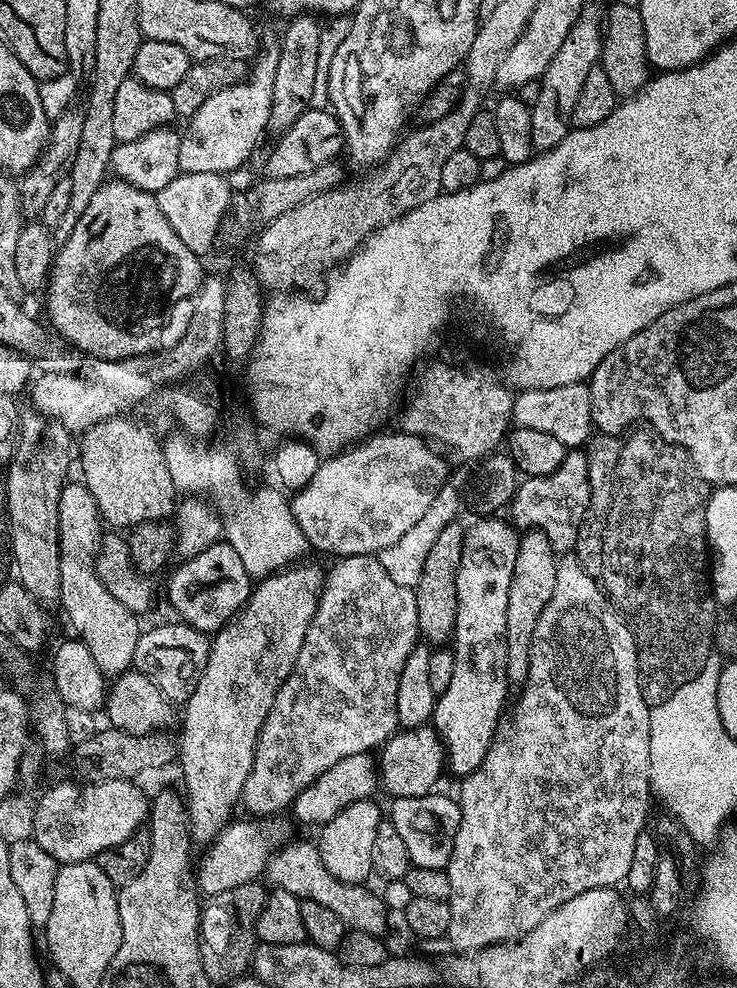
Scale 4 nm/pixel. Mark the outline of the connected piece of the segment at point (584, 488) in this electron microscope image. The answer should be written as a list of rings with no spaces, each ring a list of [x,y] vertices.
[[[568,450],[560,465],[550,474],[530,476],[519,481],[516,493],[512,495],[510,520],[517,529],[540,532],[556,553],[564,554],[576,547],[579,526],[584,520],[588,502],[590,482],[587,458],[583,451]]]

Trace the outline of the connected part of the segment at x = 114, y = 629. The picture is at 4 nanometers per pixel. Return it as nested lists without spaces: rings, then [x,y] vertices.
[[[83,482],[65,483],[60,490],[58,502],[58,534],[60,535],[60,598],[59,607],[64,607],[68,620],[72,623],[75,635],[86,646],[90,646],[90,654],[94,662],[98,662],[98,670],[102,670],[105,677],[115,678],[123,672],[129,671],[134,665],[134,652],[138,650],[138,638],[142,635],[142,627],[137,613],[126,610],[114,594],[110,594],[102,578],[96,573],[96,554],[102,543],[102,517],[98,510],[98,502],[94,502],[94,494]]]

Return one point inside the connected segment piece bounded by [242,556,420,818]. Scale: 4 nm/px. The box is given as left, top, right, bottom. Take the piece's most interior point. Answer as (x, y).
(340, 699)

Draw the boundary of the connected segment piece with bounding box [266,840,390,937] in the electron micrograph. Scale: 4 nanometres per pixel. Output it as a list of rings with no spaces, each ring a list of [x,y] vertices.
[[[304,840],[298,841],[297,844],[285,843],[273,852],[268,860],[266,876],[267,879],[273,880],[271,883],[275,887],[294,894],[300,901],[309,900],[326,906],[333,914],[338,914],[338,918],[342,918],[342,922],[349,929],[378,937],[385,935],[390,910],[384,904],[383,895],[376,893],[375,896],[364,884],[351,884],[334,878],[334,874],[330,874],[326,866],[322,866],[319,851],[314,850],[313,845],[311,848]]]

